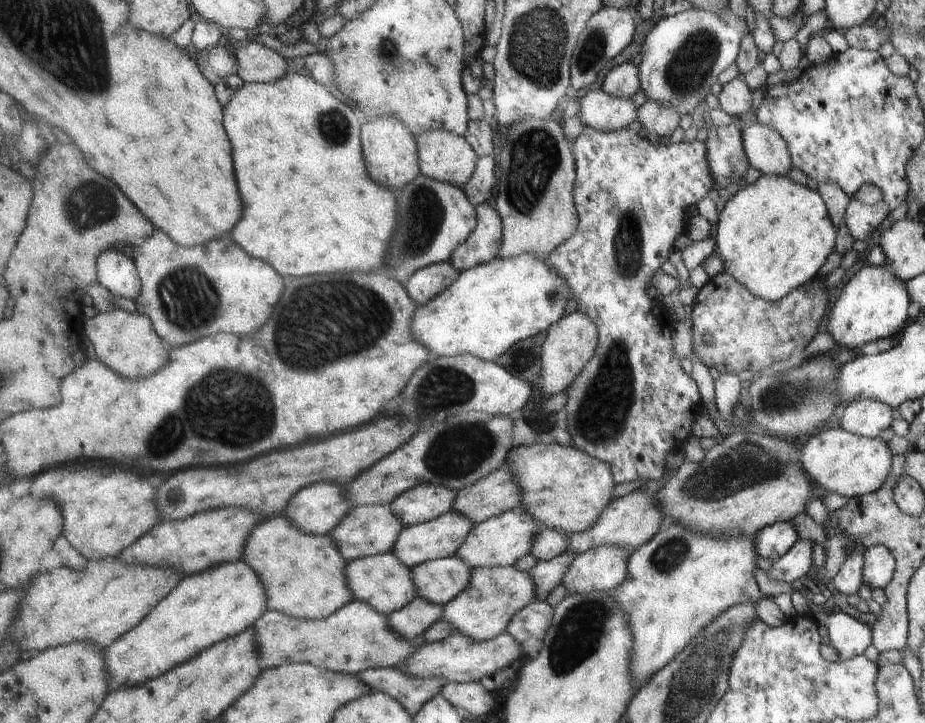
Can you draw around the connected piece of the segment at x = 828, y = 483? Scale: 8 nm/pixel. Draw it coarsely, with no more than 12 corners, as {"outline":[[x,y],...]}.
{"outline":[[823,428],[802,441],[801,470],[851,499],[881,488],[891,450],[879,437]]}

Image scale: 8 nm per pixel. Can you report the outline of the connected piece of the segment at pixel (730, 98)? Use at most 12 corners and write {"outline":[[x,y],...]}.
{"outline":[[737,76],[721,87],[719,108],[738,118],[751,108],[751,94]]}

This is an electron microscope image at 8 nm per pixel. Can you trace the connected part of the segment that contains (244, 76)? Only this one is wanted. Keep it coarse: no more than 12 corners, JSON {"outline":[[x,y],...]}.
{"outline":[[263,44],[237,45],[245,83],[277,82],[289,62]]}

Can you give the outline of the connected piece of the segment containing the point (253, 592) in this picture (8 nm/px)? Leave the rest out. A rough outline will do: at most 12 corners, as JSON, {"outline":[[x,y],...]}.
{"outline":[[248,562],[183,582],[104,650],[143,686],[268,611]]}

